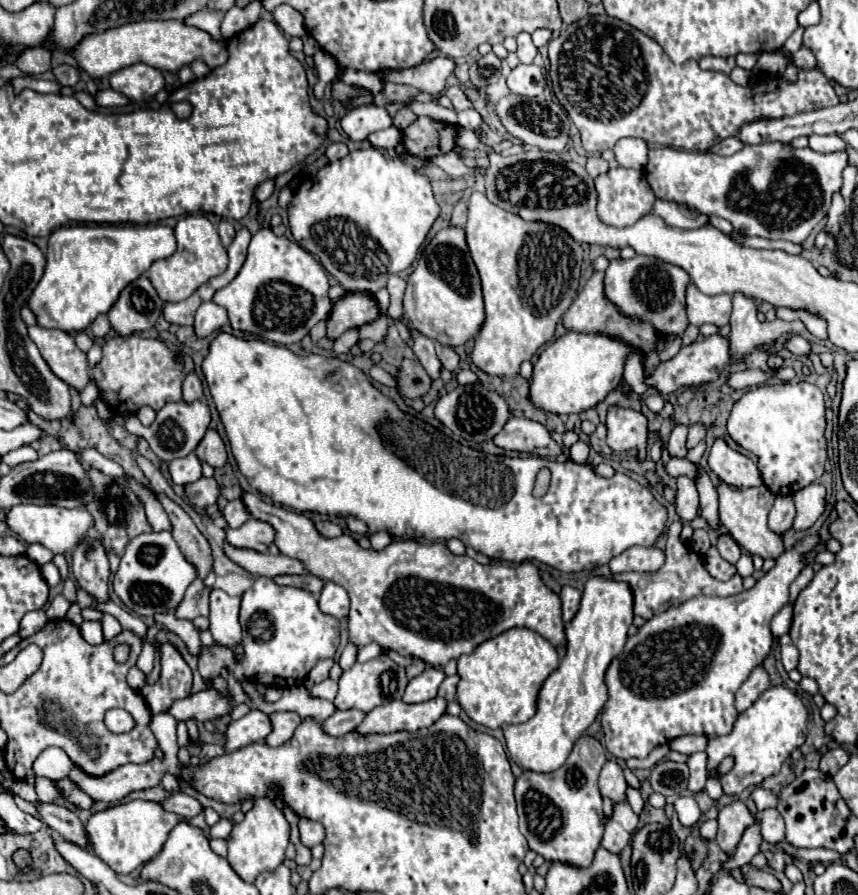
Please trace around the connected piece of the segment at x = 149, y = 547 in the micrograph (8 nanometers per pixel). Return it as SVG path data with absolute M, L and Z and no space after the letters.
M150 531L134 537L128 543L120 559L118 573L114 577L114 593L136 615L150 617L156 613L168 613L176 609L182 603L184 593L194 579L196 579L196 567L182 555L172 533Z

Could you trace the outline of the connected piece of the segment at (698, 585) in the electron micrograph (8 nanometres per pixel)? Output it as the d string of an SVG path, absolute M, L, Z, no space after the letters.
M672 521L668 525L668 539L666 539L666 563L654 571L654 573L636 573L636 571L630 571L630 573L618 573L614 575L614 579L618 581L626 581L630 583L632 587L632 593L634 593L634 613L644 617L644 619L652 619L654 615L658 613L664 613L666 609L670 607L676 607L692 597L698 597L698 595L718 595L718 597L728 597L728 595L736 595L742 591L742 577L736 575L732 577L732 581L724 583L724 581L718 581L714 579L712 575L708 575L706 567L702 565L702 559L698 553L694 553L690 549L688 543L684 543L680 539L680 521Z

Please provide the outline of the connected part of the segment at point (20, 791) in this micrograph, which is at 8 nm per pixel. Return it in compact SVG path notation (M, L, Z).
M2 779L4 787L14 791L18 797L30 801L30 803L36 803L38 797L36 797L36 791L34 791L34 785L28 783L28 781L8 781L8 779Z

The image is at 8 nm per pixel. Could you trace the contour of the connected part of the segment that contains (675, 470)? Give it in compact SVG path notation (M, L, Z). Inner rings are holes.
M670 459L670 461L666 463L666 473L668 473L670 477L686 475L686 477L690 477L690 479L694 479L694 481L700 477L698 467L696 467L694 463L690 463L688 459Z

